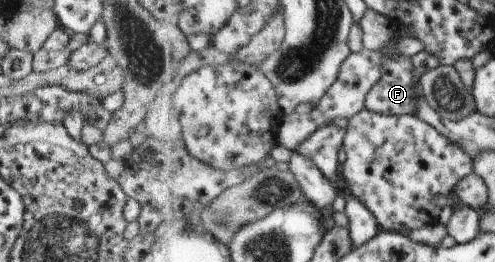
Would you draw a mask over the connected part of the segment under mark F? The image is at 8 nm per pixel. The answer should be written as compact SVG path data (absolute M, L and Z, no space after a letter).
M391 40L383 46L384 55L381 62L382 75L366 96L366 108L382 115L416 115L418 96L421 94L420 78L416 77L416 68L412 57L404 55Z

